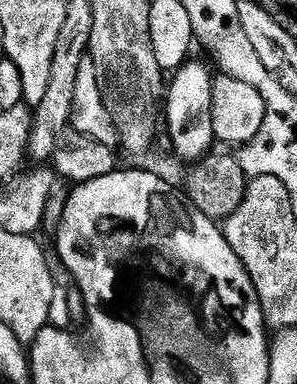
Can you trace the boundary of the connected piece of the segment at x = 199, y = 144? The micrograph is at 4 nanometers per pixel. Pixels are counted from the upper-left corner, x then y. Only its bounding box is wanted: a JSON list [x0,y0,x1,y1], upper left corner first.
[166,62,217,161]

